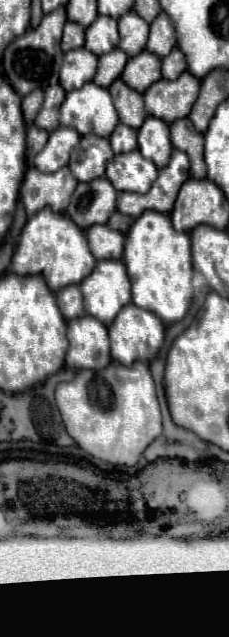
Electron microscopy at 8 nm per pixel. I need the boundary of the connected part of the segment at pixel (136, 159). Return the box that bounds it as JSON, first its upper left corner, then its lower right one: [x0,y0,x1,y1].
[106,150,158,192]

